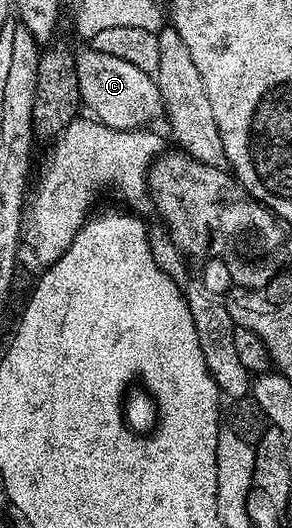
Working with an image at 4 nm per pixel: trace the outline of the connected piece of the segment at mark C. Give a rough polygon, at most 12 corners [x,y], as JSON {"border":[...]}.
{"border":[[93,46],[74,65],[85,111],[132,132],[164,116],[151,73]]}

